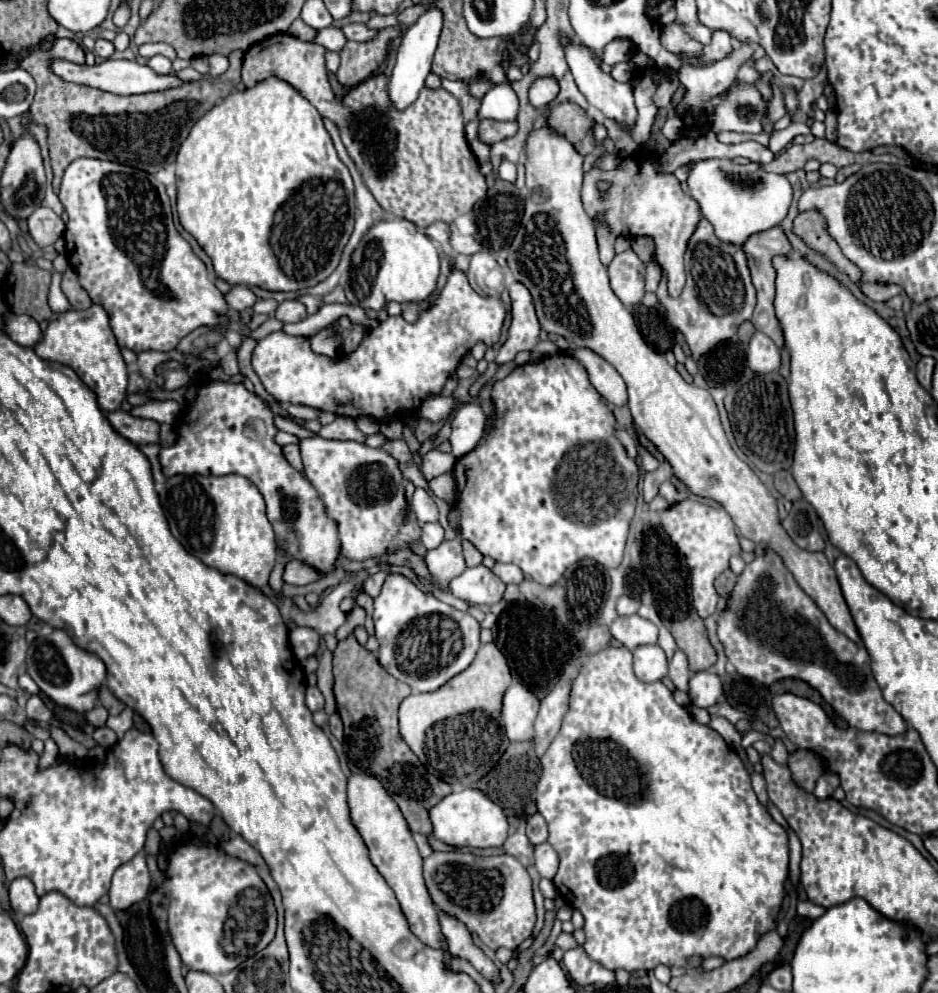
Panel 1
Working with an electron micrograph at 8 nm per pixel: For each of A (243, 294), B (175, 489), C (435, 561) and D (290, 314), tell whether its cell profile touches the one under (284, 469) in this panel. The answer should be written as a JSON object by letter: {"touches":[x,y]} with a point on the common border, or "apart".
{"A":"apart","B":{"touches":[246,478]},"C":"apart","D":"apart"}

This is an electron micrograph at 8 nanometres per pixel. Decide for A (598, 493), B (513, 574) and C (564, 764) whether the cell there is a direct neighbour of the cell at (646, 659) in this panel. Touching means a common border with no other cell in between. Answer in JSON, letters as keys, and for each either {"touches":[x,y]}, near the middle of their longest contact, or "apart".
{"A":"apart","B":"apart","C":{"touches":[644,681]}}

